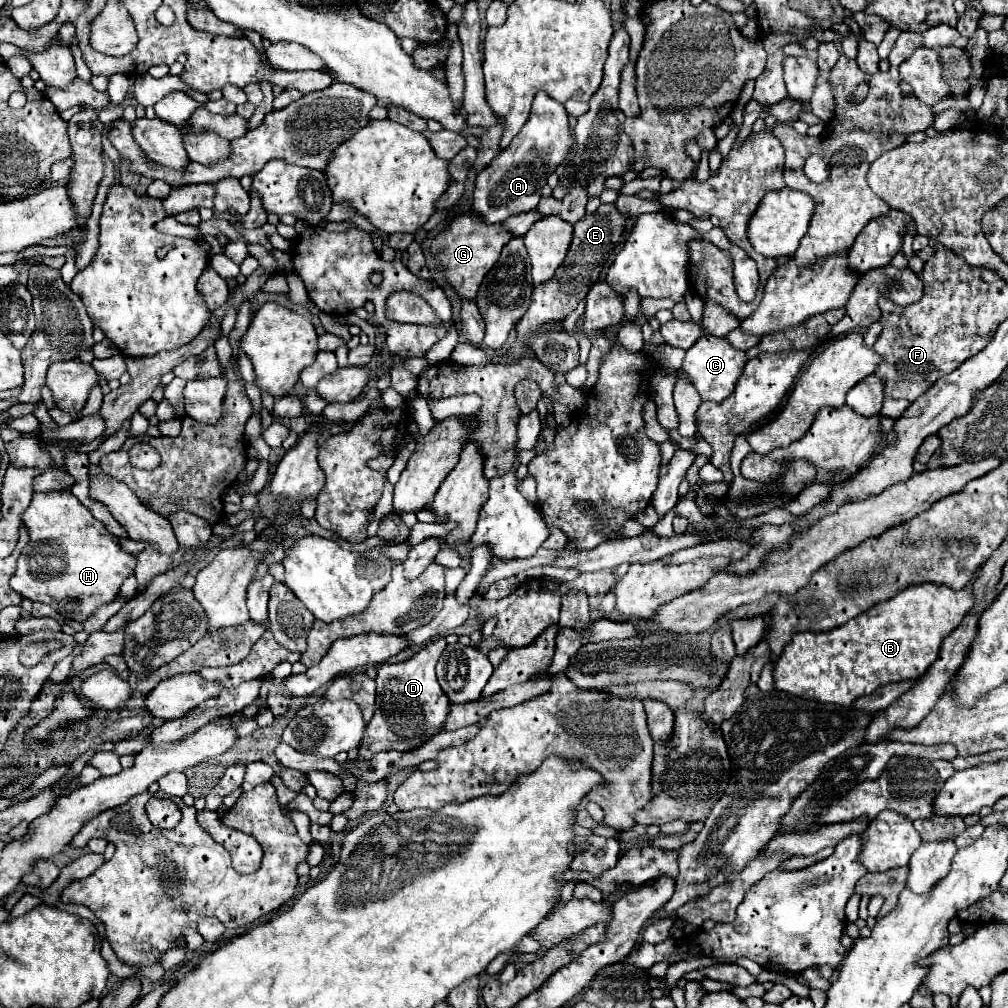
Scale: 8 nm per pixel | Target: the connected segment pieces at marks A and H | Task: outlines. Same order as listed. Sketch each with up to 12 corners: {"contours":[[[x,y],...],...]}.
{"contours":[[[538,93],[522,131],[478,175],[488,225],[532,211],[574,139]],[[70,491],[34,493],[10,587],[86,621],[136,559]]]}

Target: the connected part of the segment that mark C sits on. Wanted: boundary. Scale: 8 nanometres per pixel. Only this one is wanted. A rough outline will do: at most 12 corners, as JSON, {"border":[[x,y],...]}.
{"border":[[700,337],[682,371],[702,401],[732,395],[746,353],[724,337]]}

